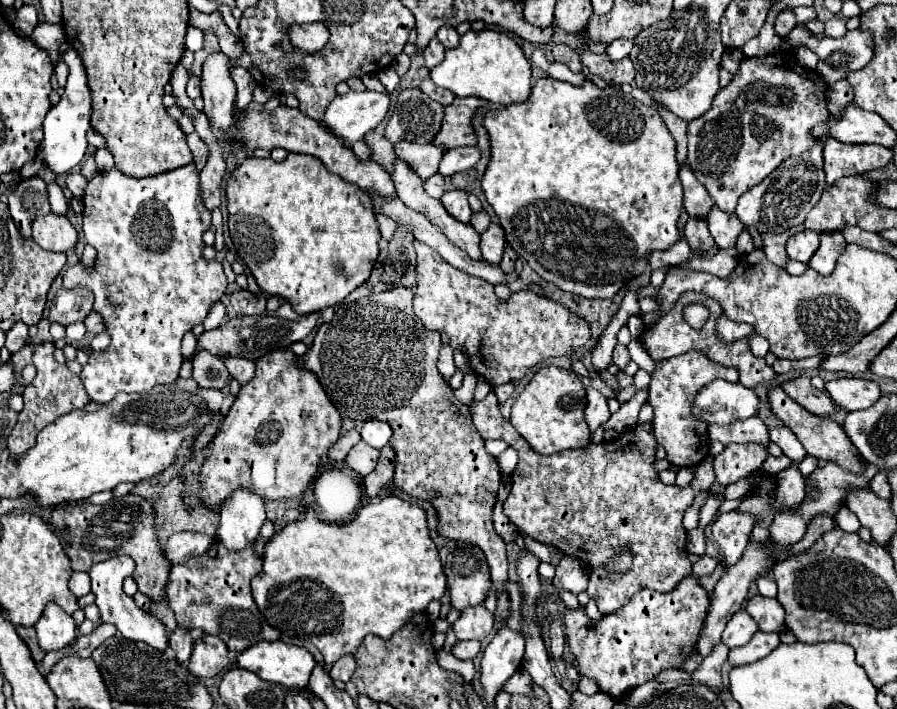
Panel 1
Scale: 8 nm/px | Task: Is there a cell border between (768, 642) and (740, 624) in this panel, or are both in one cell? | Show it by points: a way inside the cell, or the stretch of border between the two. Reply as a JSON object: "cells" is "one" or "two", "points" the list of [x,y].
{"cells":"two","points":[[729,650],[746,646],[759,629]]}

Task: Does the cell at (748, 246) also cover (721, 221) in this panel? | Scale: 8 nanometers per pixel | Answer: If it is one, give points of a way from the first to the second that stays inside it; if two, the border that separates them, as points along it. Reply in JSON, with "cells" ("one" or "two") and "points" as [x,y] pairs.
{"cells":"two","points":[[734,247],[735,243],[737,242],[738,236],[745,228]]}

